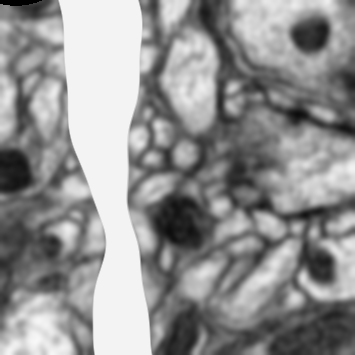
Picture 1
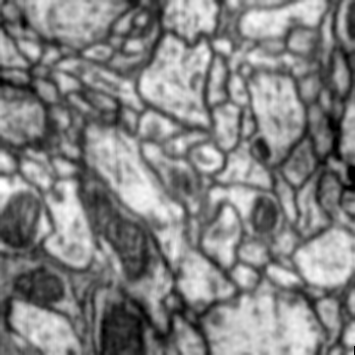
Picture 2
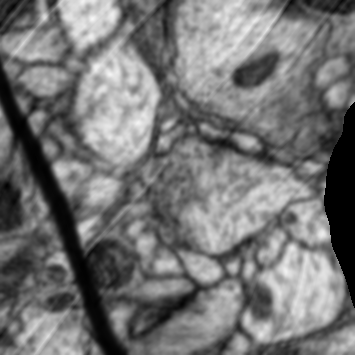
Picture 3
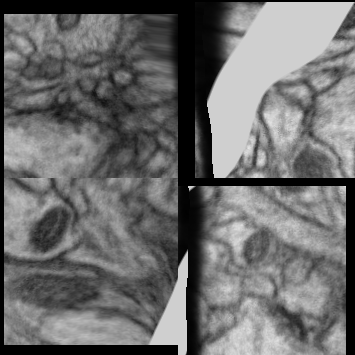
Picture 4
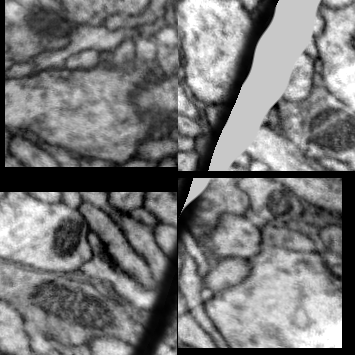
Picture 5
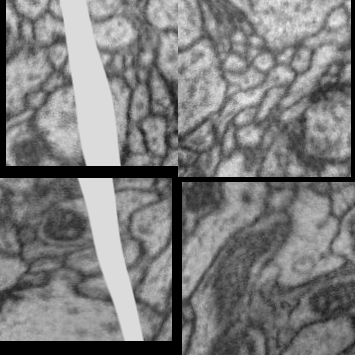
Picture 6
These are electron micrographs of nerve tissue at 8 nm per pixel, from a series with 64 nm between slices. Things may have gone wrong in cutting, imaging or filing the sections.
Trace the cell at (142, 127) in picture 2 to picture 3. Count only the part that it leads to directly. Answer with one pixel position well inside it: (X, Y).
(99, 190)

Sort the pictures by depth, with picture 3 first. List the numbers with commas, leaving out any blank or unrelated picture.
3, 1, 5, 4, 6, 2

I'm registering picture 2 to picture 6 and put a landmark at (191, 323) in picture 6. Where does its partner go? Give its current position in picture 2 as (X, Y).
(171, 306)

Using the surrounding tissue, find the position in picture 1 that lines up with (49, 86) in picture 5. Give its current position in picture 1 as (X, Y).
(346, 147)

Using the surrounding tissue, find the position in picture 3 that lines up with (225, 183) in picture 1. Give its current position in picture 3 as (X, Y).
(151, 216)

